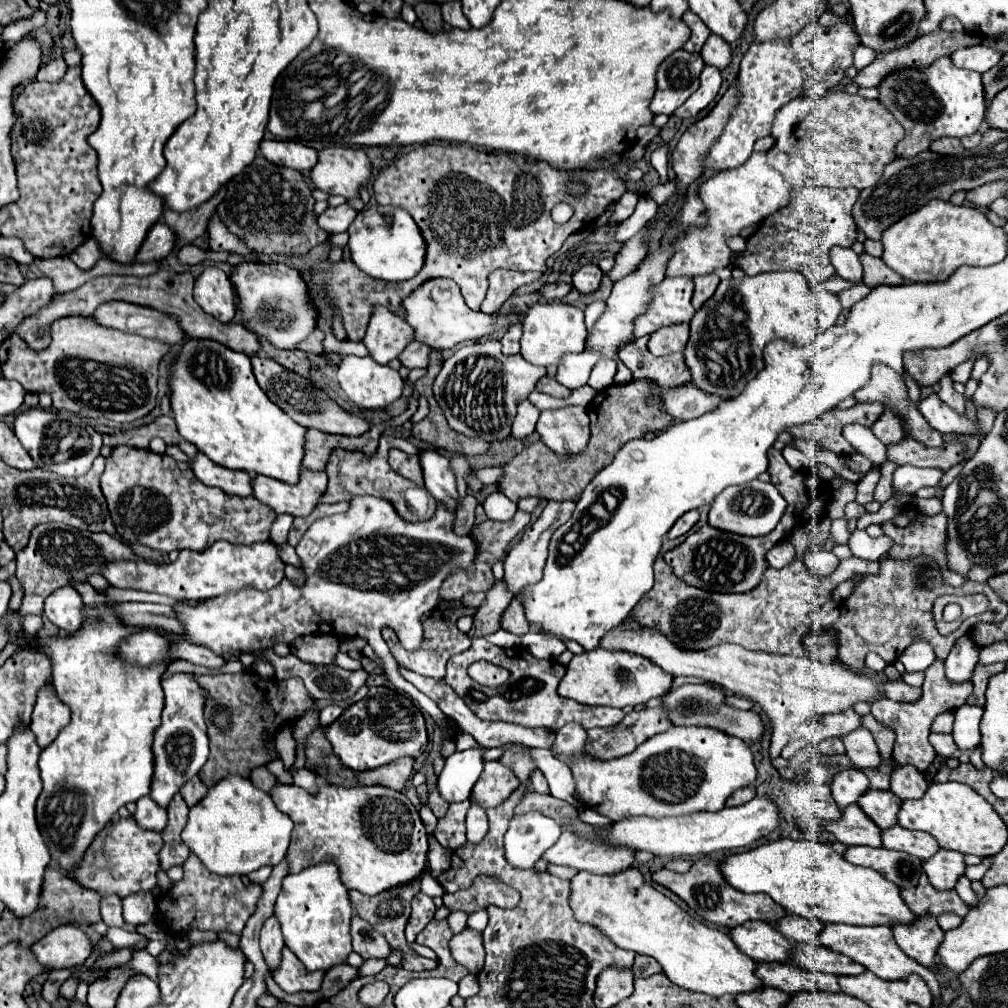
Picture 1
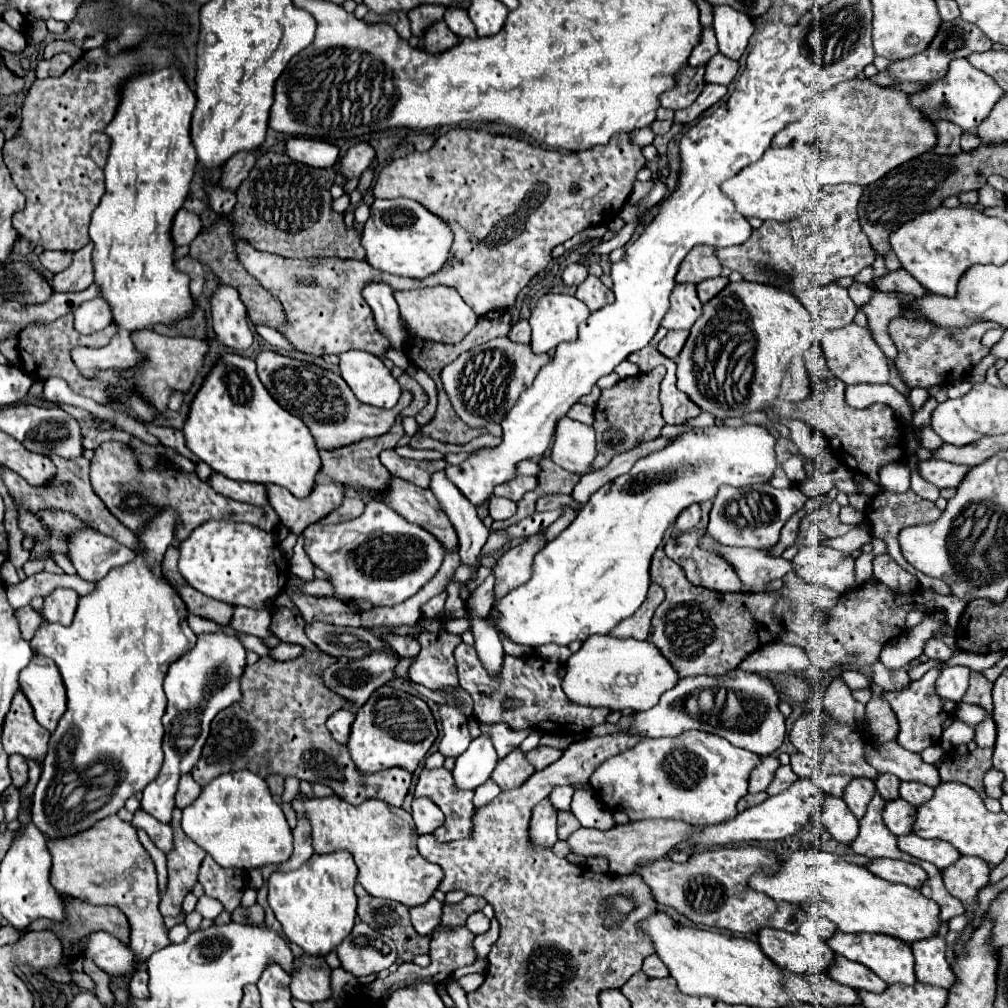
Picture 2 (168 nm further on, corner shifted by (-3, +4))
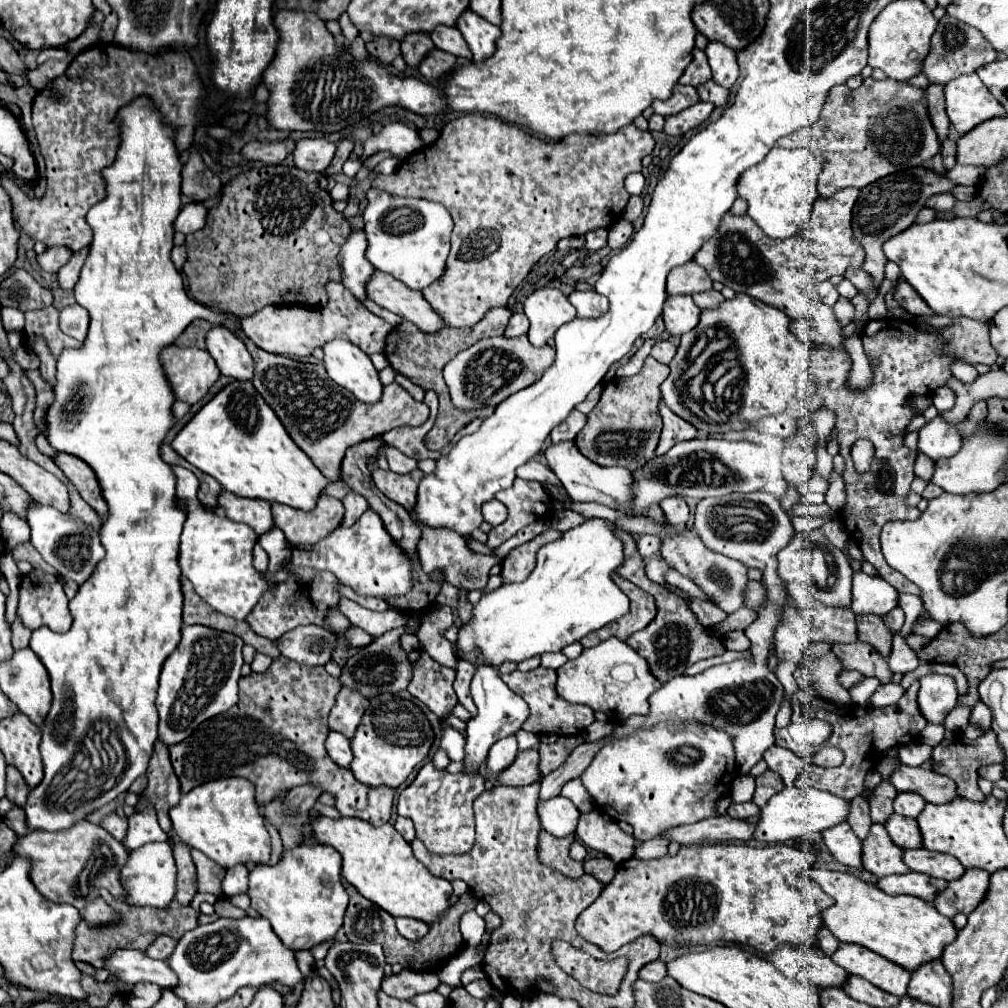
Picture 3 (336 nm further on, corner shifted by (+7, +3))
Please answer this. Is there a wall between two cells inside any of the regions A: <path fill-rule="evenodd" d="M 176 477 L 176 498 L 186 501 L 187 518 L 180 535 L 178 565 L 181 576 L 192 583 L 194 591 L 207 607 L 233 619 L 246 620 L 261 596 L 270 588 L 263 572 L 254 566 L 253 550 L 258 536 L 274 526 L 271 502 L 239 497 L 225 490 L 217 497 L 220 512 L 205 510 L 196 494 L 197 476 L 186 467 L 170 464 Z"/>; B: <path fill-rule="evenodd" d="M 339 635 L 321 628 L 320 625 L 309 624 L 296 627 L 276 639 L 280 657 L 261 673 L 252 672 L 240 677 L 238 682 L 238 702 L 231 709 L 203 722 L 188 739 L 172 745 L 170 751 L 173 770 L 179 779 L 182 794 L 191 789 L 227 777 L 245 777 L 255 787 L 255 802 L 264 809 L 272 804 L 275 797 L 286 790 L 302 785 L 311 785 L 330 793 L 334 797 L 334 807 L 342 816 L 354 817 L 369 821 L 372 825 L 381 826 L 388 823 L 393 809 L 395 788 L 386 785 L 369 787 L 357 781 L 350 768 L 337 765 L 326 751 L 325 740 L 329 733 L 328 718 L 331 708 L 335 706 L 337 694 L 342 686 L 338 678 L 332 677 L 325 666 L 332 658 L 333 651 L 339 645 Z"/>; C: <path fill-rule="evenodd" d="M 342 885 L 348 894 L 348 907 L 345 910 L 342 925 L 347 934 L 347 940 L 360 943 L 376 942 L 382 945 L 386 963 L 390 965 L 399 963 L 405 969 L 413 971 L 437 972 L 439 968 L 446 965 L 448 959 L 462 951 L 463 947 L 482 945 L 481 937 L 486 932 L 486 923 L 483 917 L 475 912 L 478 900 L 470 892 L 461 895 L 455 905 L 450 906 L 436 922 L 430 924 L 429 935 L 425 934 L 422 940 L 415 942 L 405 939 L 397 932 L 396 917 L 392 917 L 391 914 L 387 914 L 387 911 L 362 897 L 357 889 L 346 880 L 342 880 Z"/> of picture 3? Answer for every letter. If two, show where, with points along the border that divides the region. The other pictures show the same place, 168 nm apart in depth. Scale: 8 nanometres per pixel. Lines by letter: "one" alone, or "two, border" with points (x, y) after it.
A: two, border (221, 511), (231, 520), (244, 522), (258, 535)
B: two, border (280, 655), (287, 656), (299, 663), (321, 664), (323, 666)
C: two, border (473, 910), (467, 910), (459, 918), (459, 930), (466, 945)

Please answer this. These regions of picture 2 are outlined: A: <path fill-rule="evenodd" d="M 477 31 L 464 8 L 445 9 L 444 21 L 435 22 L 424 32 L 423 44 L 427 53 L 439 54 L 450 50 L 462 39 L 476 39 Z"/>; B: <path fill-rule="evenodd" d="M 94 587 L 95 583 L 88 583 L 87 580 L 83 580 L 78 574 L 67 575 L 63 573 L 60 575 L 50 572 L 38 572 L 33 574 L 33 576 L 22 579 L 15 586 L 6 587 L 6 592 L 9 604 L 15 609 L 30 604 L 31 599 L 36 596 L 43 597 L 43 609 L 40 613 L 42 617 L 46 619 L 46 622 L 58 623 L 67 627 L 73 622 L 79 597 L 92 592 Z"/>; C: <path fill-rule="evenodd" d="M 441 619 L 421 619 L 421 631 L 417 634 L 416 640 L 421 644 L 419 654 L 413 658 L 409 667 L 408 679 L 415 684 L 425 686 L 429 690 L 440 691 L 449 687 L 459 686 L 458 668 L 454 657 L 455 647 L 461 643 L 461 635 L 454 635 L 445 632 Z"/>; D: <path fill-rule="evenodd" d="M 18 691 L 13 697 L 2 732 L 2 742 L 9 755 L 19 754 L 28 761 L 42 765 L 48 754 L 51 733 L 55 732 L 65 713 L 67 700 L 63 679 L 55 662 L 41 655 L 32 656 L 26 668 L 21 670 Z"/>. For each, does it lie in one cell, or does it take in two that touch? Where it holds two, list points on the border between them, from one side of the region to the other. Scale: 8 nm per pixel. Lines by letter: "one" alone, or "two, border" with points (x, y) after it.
A: two, border (444, 20), (444, 23), (461, 39)
B: two, border (79, 596), (68, 586), (56, 586), (43, 597)
C: one
D: two, border (18, 691), (26, 697), (32, 709), (34, 719), (50, 733)

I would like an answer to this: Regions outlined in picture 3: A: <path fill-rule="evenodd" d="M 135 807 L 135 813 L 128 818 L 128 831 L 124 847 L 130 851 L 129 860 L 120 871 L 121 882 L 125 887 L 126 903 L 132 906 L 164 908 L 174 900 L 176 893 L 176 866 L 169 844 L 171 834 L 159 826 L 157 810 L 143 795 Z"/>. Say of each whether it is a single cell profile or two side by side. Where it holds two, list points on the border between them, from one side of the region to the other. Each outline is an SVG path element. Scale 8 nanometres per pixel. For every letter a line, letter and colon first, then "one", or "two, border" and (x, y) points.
A: two, border (168, 841), (145, 842), (130, 851)

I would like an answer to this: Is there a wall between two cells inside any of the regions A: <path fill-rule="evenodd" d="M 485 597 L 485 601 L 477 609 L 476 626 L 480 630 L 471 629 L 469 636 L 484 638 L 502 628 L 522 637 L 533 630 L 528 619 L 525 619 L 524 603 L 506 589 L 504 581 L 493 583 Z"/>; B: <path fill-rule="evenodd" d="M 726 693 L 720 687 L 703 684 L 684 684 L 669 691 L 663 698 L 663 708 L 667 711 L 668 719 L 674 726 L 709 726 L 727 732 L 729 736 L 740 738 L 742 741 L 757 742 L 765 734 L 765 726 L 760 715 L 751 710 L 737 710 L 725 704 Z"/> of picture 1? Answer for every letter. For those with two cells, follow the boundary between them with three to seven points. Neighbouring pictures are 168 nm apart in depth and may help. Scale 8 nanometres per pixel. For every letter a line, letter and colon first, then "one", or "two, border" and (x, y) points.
A: two, border (515, 597), (505, 607), (499, 617), (501, 627)
B: one

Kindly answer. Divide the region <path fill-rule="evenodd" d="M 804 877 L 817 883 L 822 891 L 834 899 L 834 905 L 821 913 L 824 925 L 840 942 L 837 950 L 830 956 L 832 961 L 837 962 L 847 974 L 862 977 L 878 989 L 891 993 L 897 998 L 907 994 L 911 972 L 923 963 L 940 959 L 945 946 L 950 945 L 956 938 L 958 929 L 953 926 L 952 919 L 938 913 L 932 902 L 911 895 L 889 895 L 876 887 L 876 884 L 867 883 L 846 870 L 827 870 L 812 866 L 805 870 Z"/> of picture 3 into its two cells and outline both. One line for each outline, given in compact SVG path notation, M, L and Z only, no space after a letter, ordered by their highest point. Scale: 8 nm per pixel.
M812 866L805 870L804 877L817 883L834 899L834 905L823 910L821 918L840 943L862 945L909 972L923 963L940 959L945 946L956 938L958 929L953 926L952 919L938 913L932 902L911 895L889 895L876 884L867 883L846 870Z
M840 943L830 957L847 974L862 977L878 989L897 998L907 994L911 972L886 960L879 953L863 948L862 945Z

